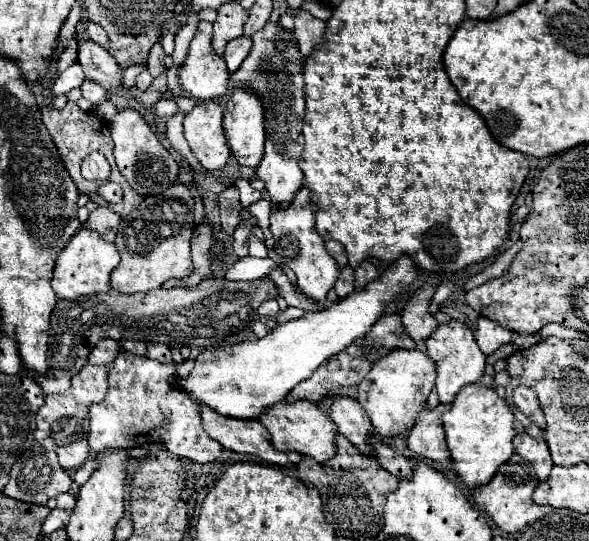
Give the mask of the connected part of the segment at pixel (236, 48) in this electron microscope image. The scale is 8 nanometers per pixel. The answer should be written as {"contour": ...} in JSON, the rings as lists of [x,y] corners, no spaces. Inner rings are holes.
{"contour":[[[242,35],[242,37],[238,37],[238,39],[232,39],[228,45],[226,45],[226,51],[224,51],[224,61],[226,61],[226,65],[228,65],[228,71],[230,73],[234,73],[238,67],[240,67],[240,63],[244,61],[244,55],[248,55],[248,51],[250,51],[250,45],[252,41],[250,41],[250,37],[246,37],[246,35]]]}

